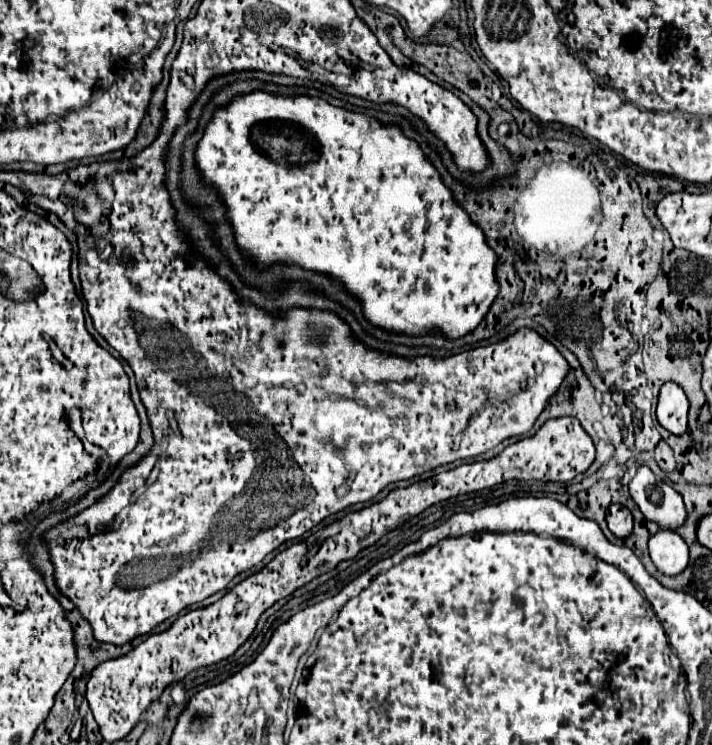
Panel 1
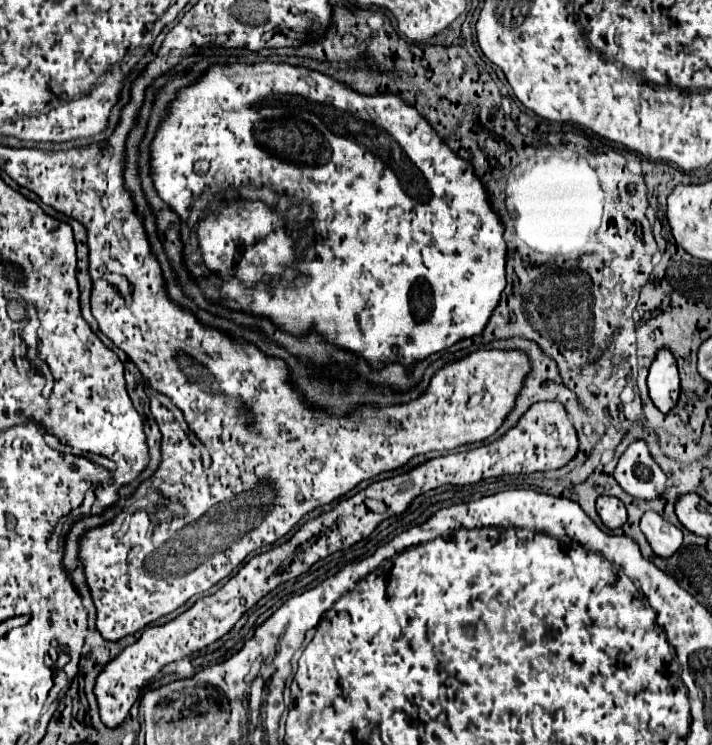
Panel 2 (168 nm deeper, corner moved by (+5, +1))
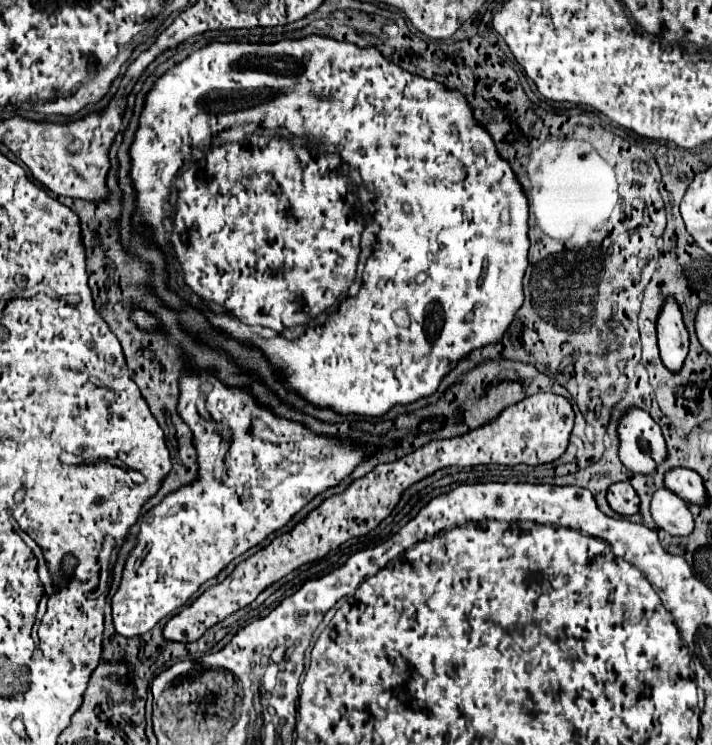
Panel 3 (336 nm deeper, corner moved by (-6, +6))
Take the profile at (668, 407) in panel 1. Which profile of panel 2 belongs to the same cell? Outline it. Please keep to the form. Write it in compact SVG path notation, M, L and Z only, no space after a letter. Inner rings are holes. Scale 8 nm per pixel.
M660 350L656 360L652 362L648 374L648 390L654 406L662 414L668 414L678 404L680 378L676 370L676 360L668 350Z

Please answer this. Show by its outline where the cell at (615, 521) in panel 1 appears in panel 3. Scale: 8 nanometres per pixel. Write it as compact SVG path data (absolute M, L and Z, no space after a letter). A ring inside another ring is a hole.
M615 483L607 491L607 501L611 509L623 517L635 515L639 511L639 495L631 487L631 483Z

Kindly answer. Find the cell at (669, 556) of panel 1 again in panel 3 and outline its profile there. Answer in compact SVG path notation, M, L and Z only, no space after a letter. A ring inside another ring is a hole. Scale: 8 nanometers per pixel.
M665 487L653 493L651 515L655 523L671 535L689 535L693 531L693 515L689 505Z

